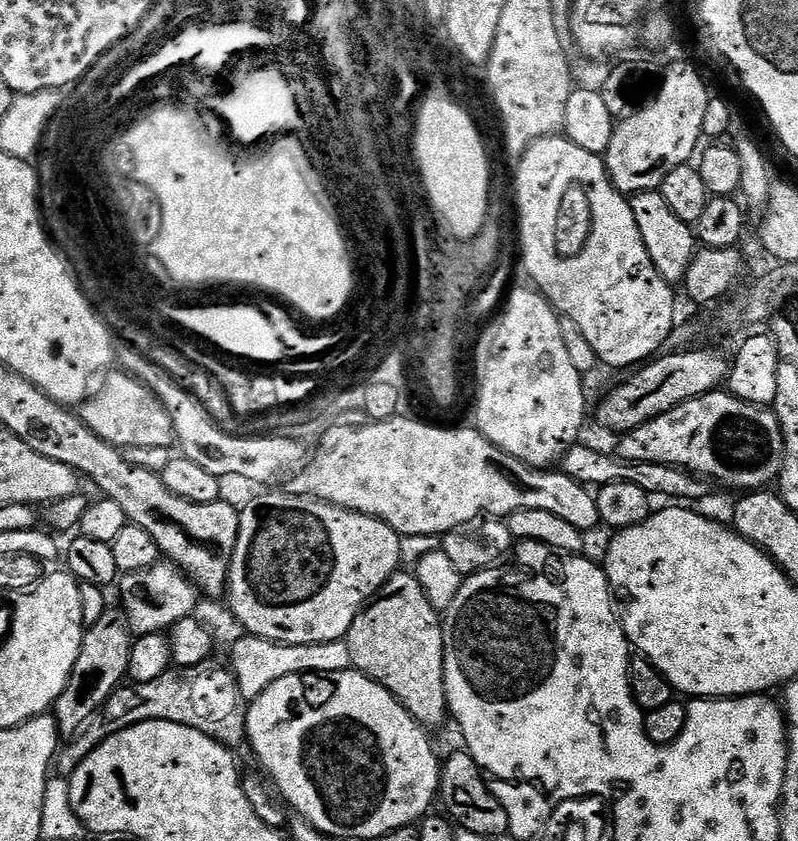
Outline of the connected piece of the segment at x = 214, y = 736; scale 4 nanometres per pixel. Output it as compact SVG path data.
M207 663L199 664L193 668L171 667L166 674L162 674L164 680L154 678L154 682L146 682L145 684L136 684L135 690L139 697L139 704L130 706L124 716L113 724L105 723L103 725L103 735L112 736L115 732L120 732L123 728L131 728L133 726L143 725L145 722L155 722L165 720L166 722L178 722L182 726L190 726L194 730L198 730L202 734L206 734L212 740L216 740L219 744L225 744L230 749L239 749L241 743L245 743L248 727L246 726L246 718L248 717L248 704L242 698L242 690L238 690L238 682L233 678L231 671L227 667L224 668L208 668Z

